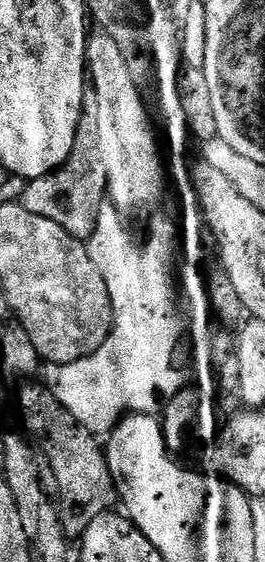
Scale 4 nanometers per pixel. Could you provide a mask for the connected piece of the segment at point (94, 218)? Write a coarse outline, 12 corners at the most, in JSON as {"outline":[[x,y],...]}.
{"outline":[[96,96],[68,160],[29,179],[22,206],[89,240],[108,198]]}

